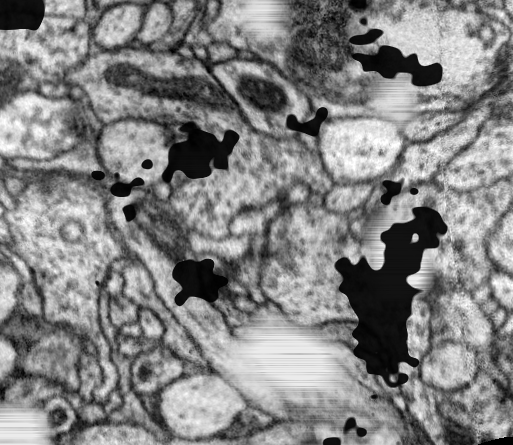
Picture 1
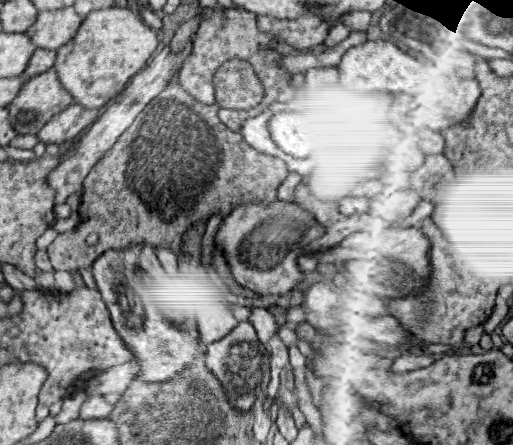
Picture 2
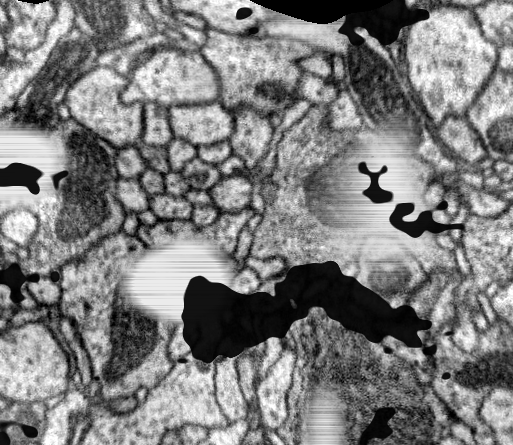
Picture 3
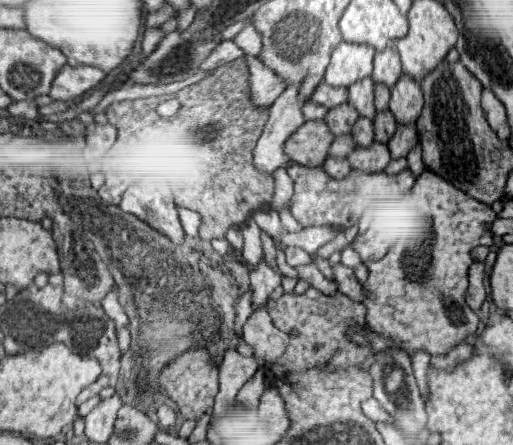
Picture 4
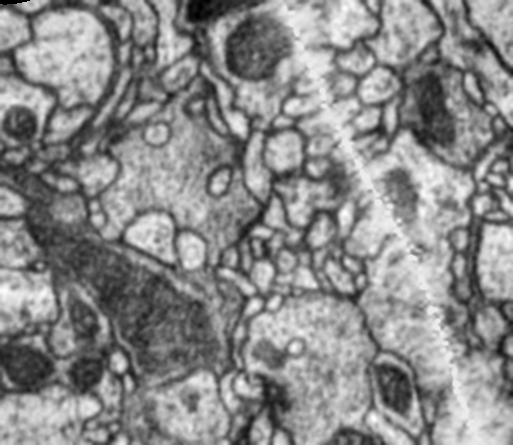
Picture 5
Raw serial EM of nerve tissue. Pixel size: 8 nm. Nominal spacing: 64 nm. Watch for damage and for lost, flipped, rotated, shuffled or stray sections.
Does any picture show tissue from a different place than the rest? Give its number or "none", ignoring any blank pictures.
1

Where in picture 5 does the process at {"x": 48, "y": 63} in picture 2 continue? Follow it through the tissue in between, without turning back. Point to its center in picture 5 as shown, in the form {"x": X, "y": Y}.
{"x": 2, "y": 64}

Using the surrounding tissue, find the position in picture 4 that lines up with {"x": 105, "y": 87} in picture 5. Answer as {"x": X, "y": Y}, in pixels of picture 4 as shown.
{"x": 121, "y": 58}

